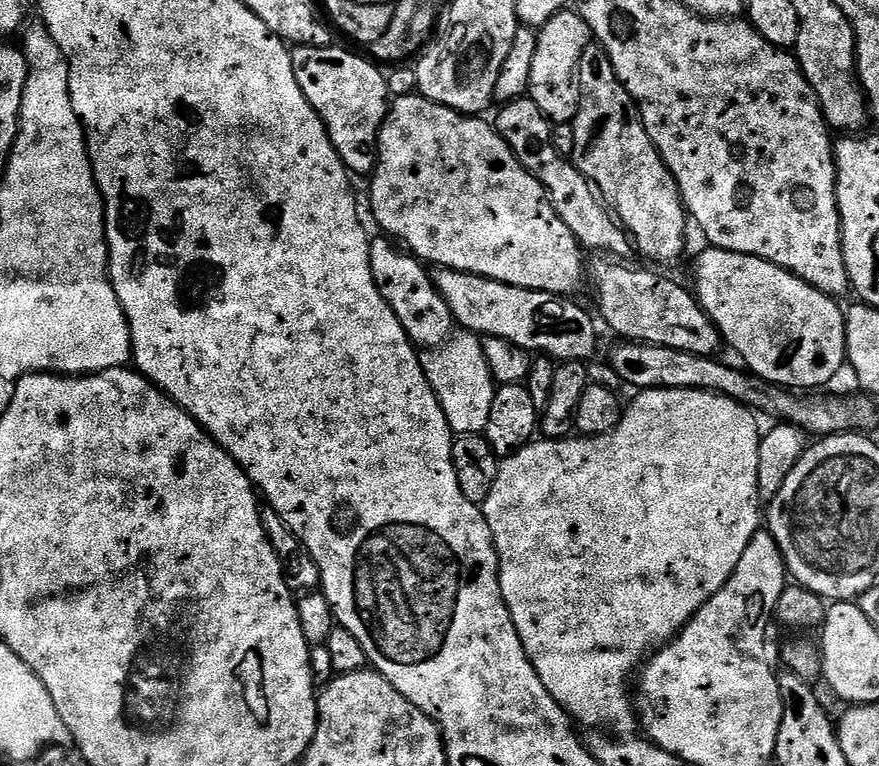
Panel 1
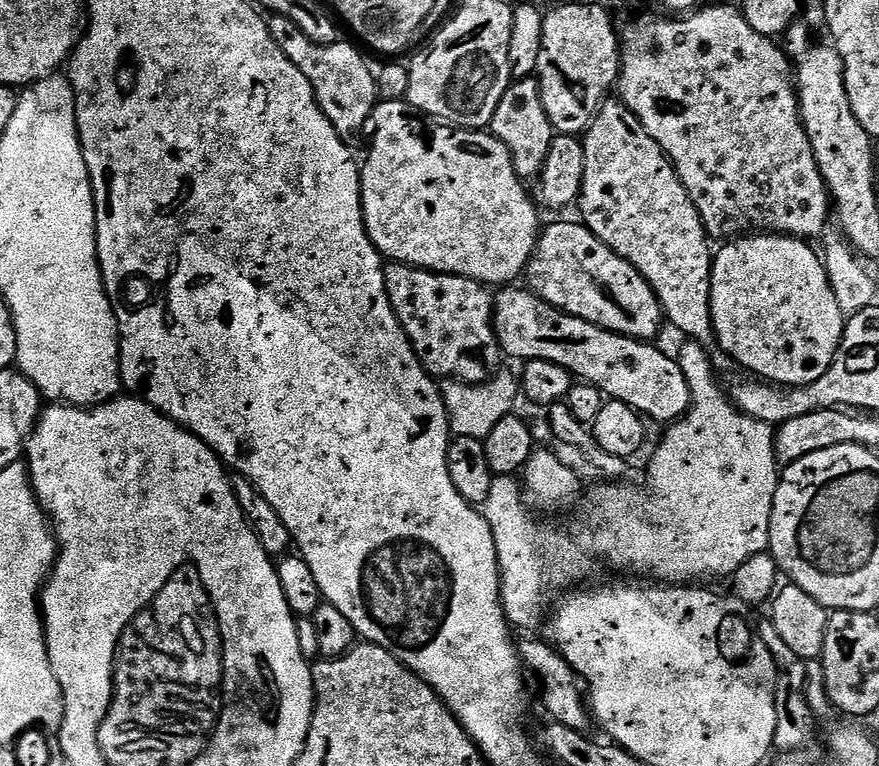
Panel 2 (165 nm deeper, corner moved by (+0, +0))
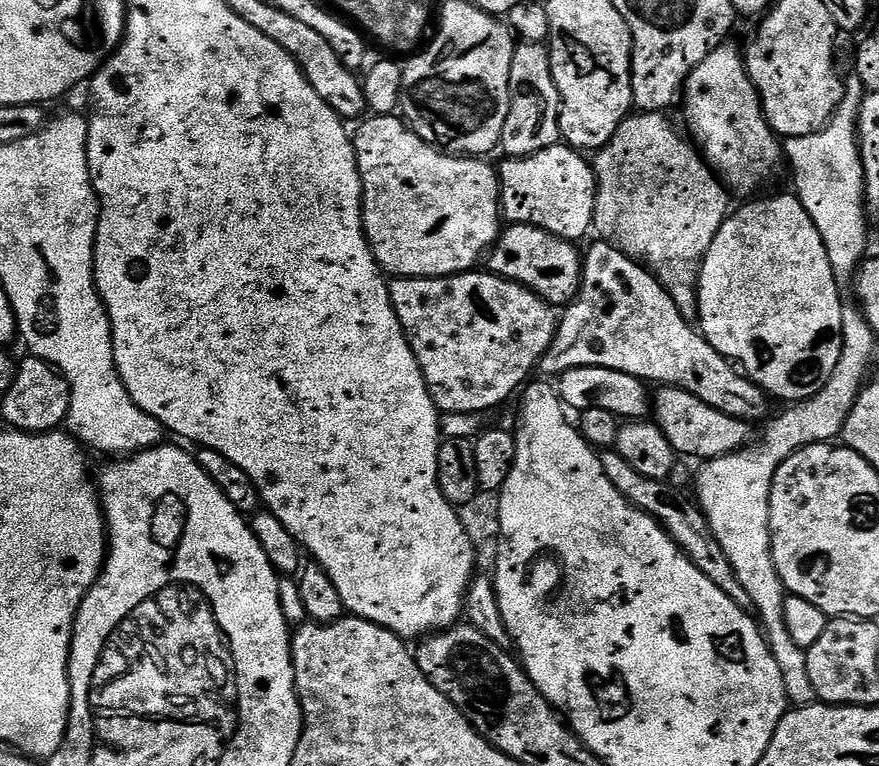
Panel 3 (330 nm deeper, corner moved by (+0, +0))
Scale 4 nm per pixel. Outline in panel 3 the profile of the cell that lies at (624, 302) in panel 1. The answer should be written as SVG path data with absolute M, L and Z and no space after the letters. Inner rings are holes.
M508 224L492 245L486 256L486 268L493 276L503 276L505 280L513 280L516 284L528 288L538 294L547 304L567 306L580 292L582 252L571 240L563 240L541 228L529 224Z

